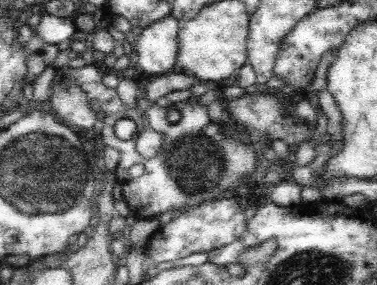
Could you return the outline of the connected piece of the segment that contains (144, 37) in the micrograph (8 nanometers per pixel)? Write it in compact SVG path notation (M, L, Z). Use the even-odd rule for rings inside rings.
M166 16L141 30L133 49L138 52L138 62L144 72L162 76L173 70L181 26L175 17Z

